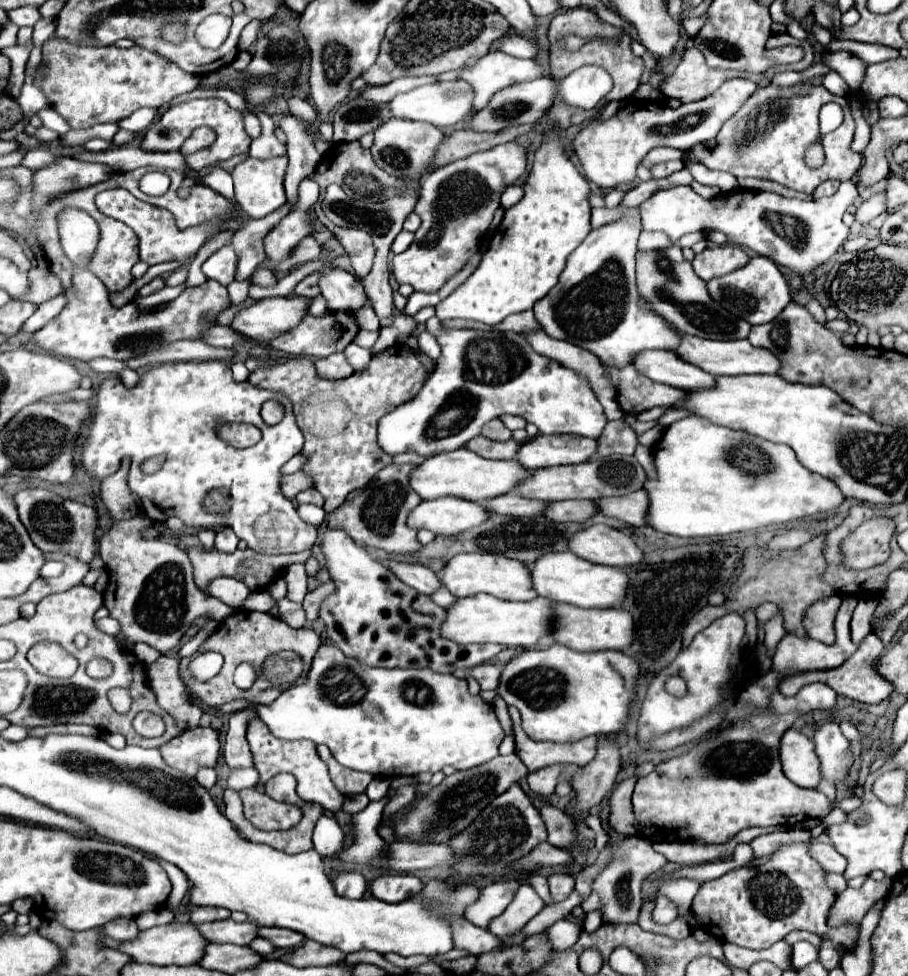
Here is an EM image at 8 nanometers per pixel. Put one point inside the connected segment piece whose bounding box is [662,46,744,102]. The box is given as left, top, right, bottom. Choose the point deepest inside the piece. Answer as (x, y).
(692, 80)

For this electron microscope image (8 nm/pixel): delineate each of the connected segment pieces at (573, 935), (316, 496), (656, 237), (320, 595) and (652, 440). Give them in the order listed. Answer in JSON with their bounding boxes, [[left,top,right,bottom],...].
[[548,920,582,950],[296,488,324,506],[638,232,672,248],[304,582,334,622],[638,426,664,446]]

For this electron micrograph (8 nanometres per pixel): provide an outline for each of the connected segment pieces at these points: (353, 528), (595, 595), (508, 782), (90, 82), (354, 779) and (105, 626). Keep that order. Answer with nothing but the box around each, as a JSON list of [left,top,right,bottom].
[[326,464,422,554],[532,552,628,608],[394,754,528,844],[34,38,200,130],[316,744,374,796],[96,616,120,636]]

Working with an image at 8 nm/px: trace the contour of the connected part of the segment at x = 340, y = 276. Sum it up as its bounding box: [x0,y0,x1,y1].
[320,268,368,314]

